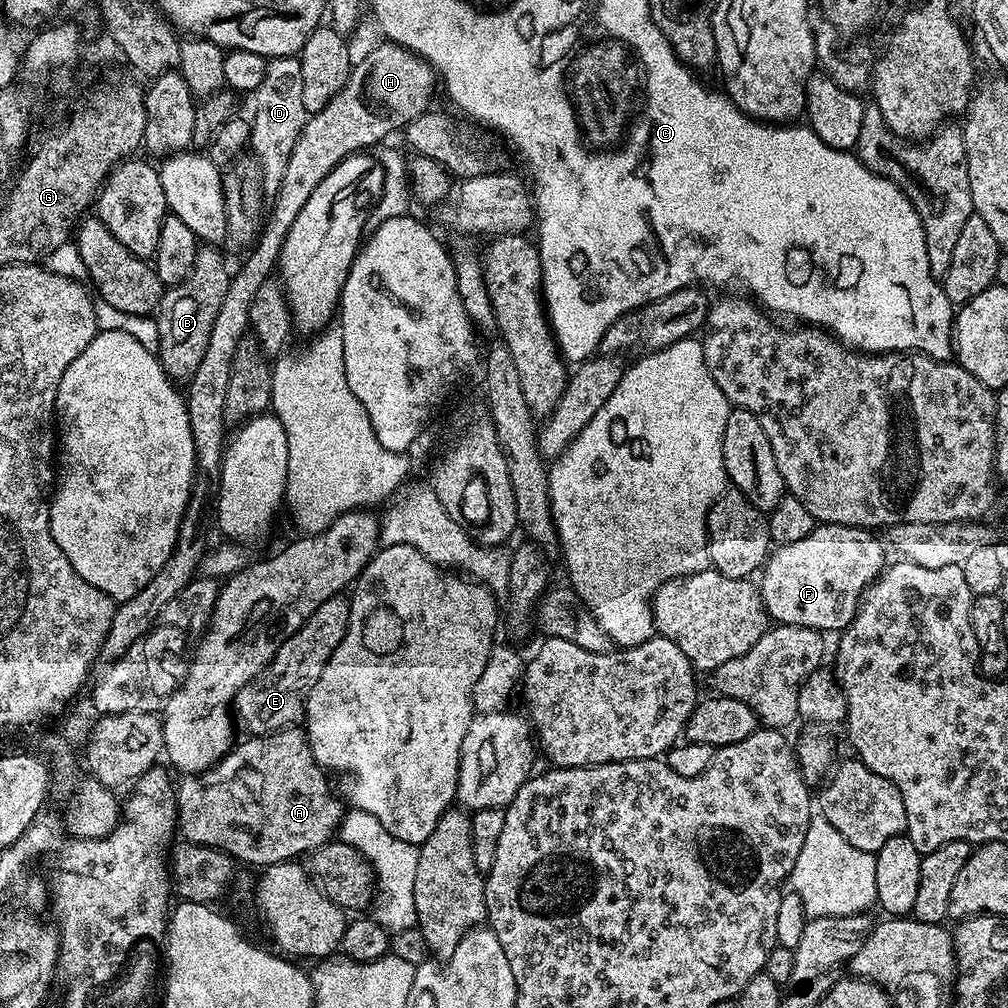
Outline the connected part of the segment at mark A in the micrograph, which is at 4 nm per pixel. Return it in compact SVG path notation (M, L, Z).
M293 726L247 742L237 743L215 768L183 777L184 789L178 792L183 839L219 848L241 865L259 866L296 860L329 843L346 808L328 789L329 777L316 763L307 735Z

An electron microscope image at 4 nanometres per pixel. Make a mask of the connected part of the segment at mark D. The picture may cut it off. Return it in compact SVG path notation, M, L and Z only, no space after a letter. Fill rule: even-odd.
M273 56L268 60L266 74L258 90L250 94L250 152L260 167L260 187L265 193L276 194L282 186L286 164L291 151L302 134L304 124L300 121L302 107L302 66L296 56Z

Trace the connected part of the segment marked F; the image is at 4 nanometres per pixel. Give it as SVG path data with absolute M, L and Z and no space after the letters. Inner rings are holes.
M817 523L815 530L798 542L781 544L769 555L758 576L760 597L764 609L776 624L789 624L812 628L821 634L839 634L847 628L860 608L860 600L869 586L876 581L886 567L885 545L881 537L867 528L855 528L845 524Z

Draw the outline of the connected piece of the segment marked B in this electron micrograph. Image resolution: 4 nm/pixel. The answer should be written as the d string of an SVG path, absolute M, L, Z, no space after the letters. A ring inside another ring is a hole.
M216 246L197 247L194 264L190 274L180 284L171 285L160 299L160 306L154 313L160 343L158 359L164 367L164 373L173 382L187 382L198 370L202 354L206 354L206 342L210 342L210 329L214 326L214 317L230 279L230 268L224 265L224 256Z

